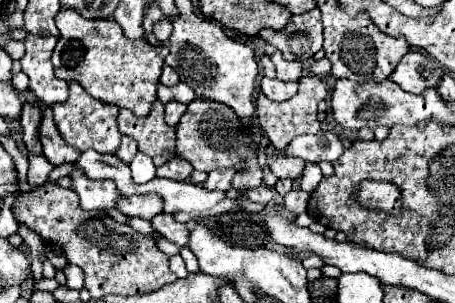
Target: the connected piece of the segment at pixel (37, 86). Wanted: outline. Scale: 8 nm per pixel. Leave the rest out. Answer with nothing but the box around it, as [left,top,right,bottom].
[21,34,69,106]

